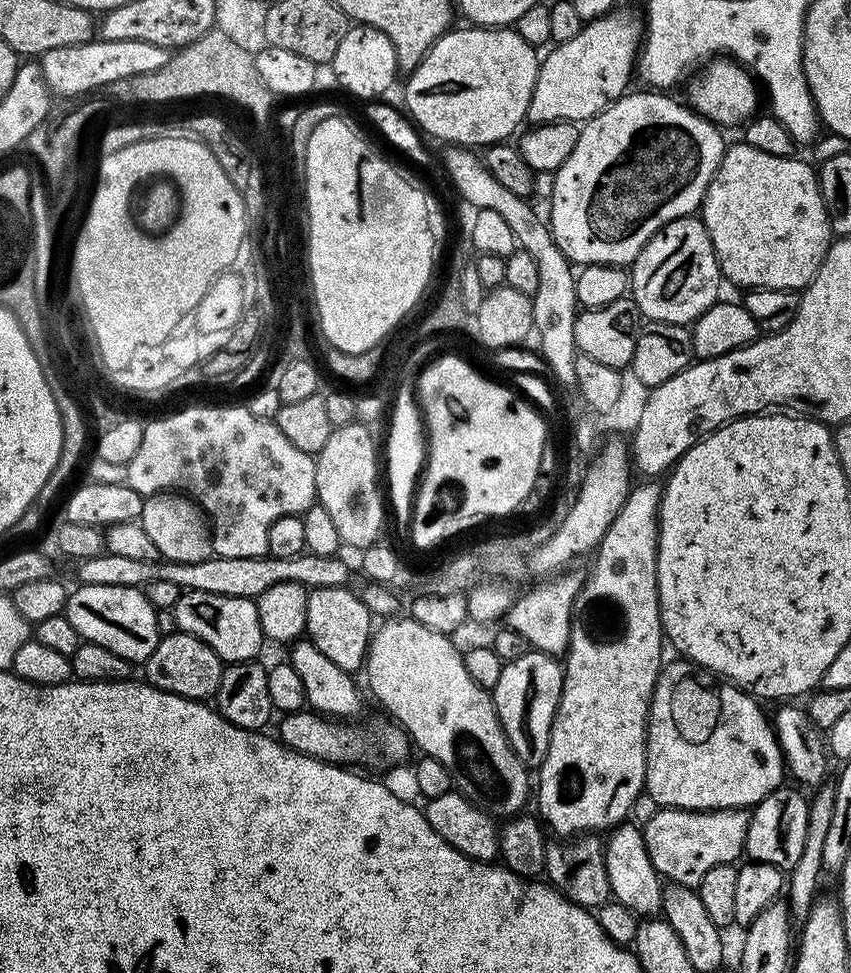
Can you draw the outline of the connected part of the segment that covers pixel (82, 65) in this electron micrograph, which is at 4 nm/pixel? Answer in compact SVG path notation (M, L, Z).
M93 38L86 44L75 44L73 48L55 48L44 53L39 66L49 89L57 97L80 96L95 88L104 90L108 84L131 75L161 70L169 57L169 49L154 46L151 42L110 42Z

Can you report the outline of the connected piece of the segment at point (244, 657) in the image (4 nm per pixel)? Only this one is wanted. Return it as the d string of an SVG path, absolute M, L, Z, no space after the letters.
M185 591L171 611L176 619L177 629L206 642L206 646L210 646L210 650L214 650L214 654L218 654L218 658L223 660L225 665L256 660L264 644L266 645L262 622L258 622L255 599Z

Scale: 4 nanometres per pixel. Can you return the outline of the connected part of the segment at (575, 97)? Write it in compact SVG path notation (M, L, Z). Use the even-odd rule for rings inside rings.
M613 10L607 16L587 21L584 28L578 30L578 35L570 38L570 42L562 42L547 49L548 57L545 55L541 59L538 78L534 82L534 94L530 98L526 117L529 125L552 124L556 120L587 122L629 91L628 83L632 80L632 72L634 76L638 68L638 53L642 47L642 24L637 13L635 16L632 12L620 11Z

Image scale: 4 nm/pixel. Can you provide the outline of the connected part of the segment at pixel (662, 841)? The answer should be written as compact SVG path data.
M661 807L642 828L650 862L665 881L695 888L702 882L706 870L713 866L736 864L745 855L748 817L749 813L743 808L687 812L685 808Z

